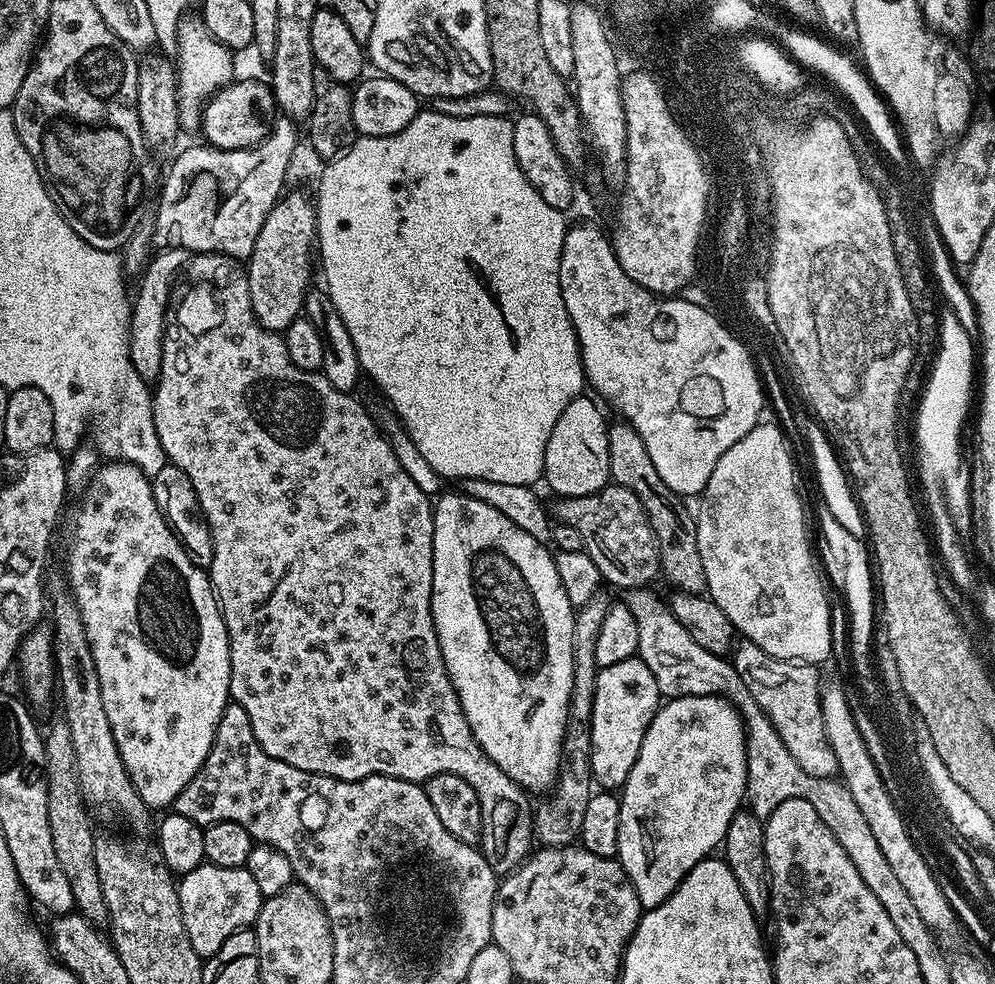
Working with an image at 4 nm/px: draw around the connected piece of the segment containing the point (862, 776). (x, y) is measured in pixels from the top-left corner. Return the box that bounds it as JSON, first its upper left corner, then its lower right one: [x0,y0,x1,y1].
[820,679,962,938]

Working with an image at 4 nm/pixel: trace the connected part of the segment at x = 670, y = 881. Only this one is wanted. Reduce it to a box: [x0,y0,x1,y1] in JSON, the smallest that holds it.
[616,696,748,910]

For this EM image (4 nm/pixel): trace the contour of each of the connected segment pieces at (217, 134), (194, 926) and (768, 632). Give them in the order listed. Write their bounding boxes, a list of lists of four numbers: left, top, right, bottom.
[[200,80,278,150],[176,862,266,958],[696,422,832,665]]

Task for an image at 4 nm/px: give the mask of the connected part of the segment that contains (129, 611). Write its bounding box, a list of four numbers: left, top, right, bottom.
[66,462,230,810]

